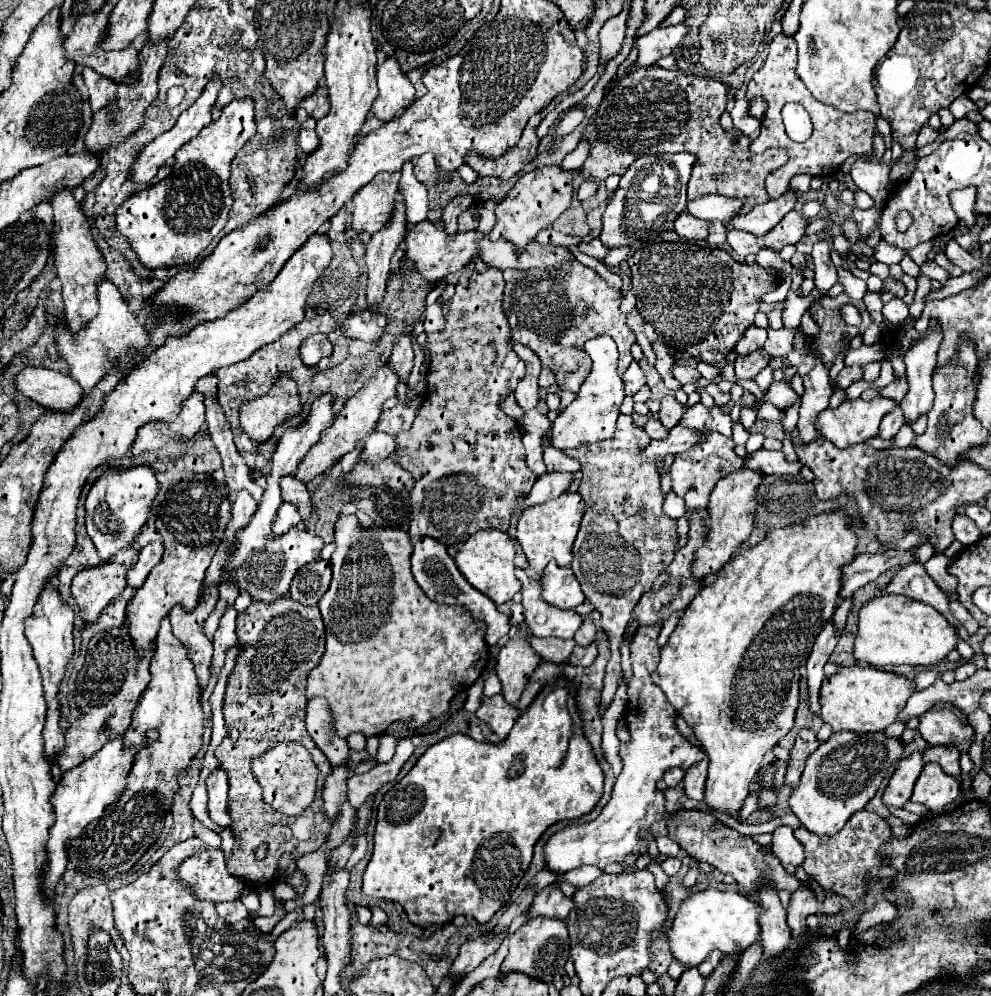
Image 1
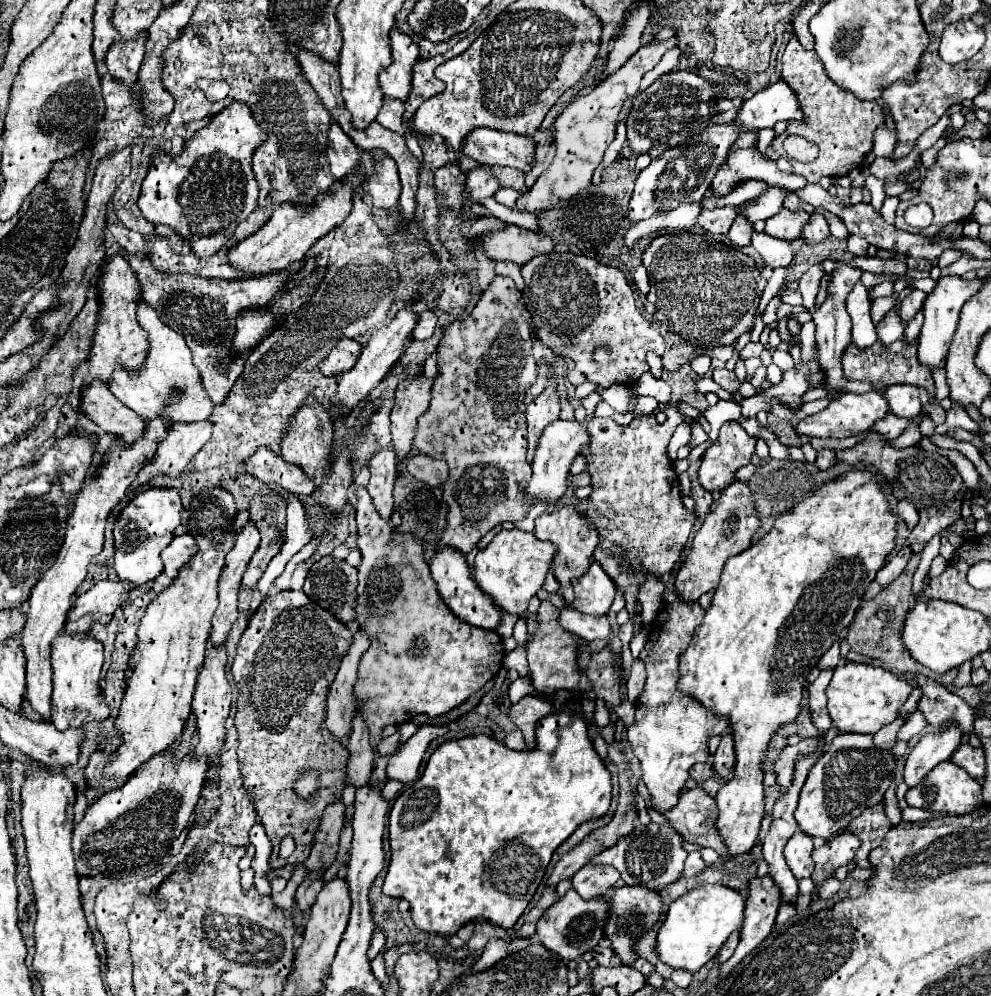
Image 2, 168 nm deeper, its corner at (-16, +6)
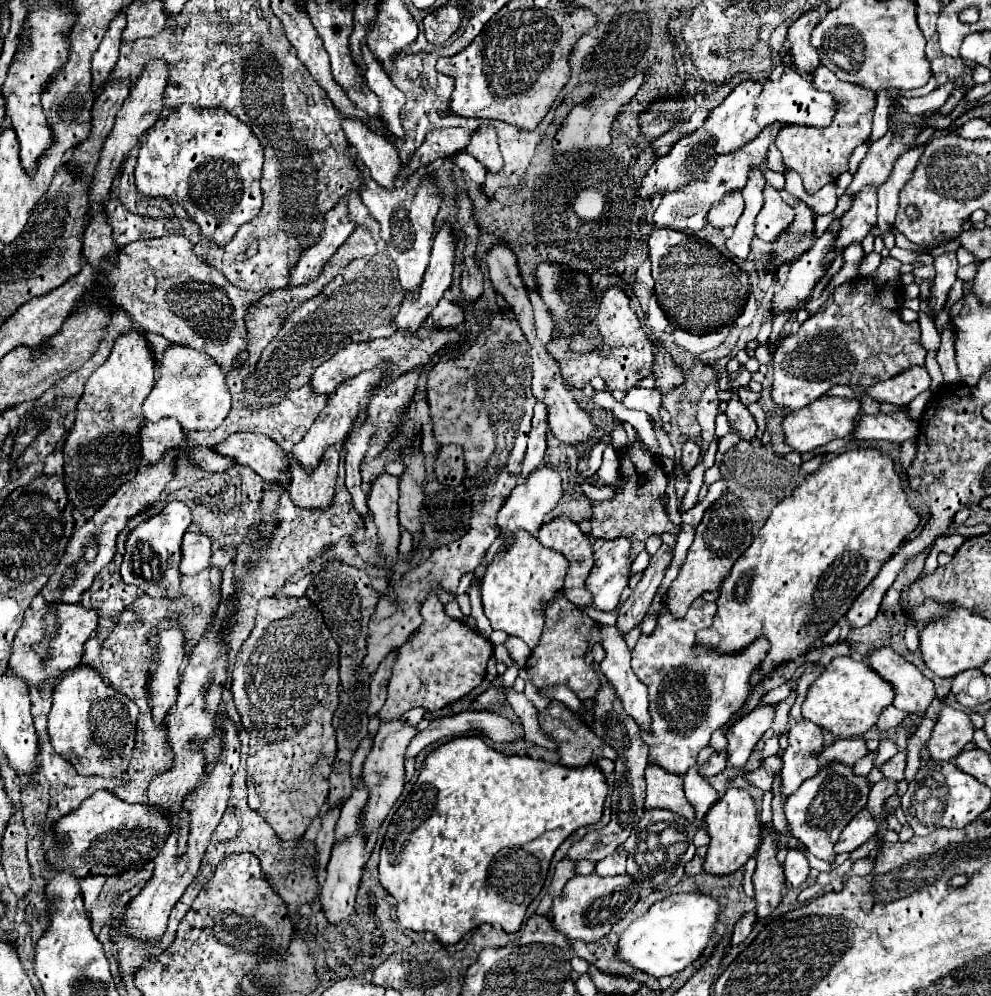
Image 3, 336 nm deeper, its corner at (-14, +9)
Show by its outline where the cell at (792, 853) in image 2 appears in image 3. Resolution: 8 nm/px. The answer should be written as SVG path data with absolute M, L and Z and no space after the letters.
M790 850L786 856L786 862L784 862L784 876L786 876L784 884L786 884L786 888L792 890L792 888L802 886L808 878L808 872L810 872L810 866L808 866L804 852L802 850Z

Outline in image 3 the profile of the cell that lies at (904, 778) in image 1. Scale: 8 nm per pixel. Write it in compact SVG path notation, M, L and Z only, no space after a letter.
M944 706L926 746L934 760L952 760L972 740L972 734L974 726L970 716L966 712Z

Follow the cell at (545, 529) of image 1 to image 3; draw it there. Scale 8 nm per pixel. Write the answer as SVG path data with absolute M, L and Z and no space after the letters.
M554 518L546 522L538 532L538 540L542 546L564 554L566 560L570 562L566 582L564 582L566 598L578 608L590 606L592 596L590 592L586 592L584 582L590 568L594 566L592 542L568 518Z

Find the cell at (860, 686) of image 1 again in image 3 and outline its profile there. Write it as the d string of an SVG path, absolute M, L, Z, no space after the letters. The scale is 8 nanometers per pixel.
M836 656L810 684L808 696L802 704L802 716L834 736L850 738L868 732L878 722L880 712L890 706L892 700L892 686L876 676L876 672L872 672L864 662L854 660L852 656Z

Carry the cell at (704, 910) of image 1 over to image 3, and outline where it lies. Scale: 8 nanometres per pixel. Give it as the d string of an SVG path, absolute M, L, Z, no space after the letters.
M672 894L652 904L644 916L636 918L620 934L620 940L616 944L616 958L654 978L674 976L702 954L702 950L708 944L710 932L714 930L718 912L718 902L706 894Z

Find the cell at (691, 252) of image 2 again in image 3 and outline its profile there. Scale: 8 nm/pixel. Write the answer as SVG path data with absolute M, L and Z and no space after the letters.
M654 230L648 240L656 296L672 324L692 334L718 332L740 314L748 298L748 276L698 236L674 230Z

